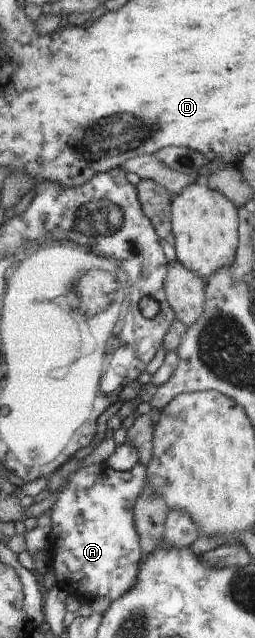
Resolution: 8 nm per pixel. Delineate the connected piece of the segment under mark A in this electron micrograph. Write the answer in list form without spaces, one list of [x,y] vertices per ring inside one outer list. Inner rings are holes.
[[[104,463],[84,466],[71,473],[71,479],[65,483],[65,489],[59,493],[49,509],[49,525],[45,531],[45,540],[51,551],[51,567],[58,585],[71,587],[77,595],[107,597],[116,600],[127,593],[137,577],[137,561],[142,551],[139,537],[133,529],[133,503],[139,497],[145,485],[145,466],[137,464],[129,471],[119,472]]]

